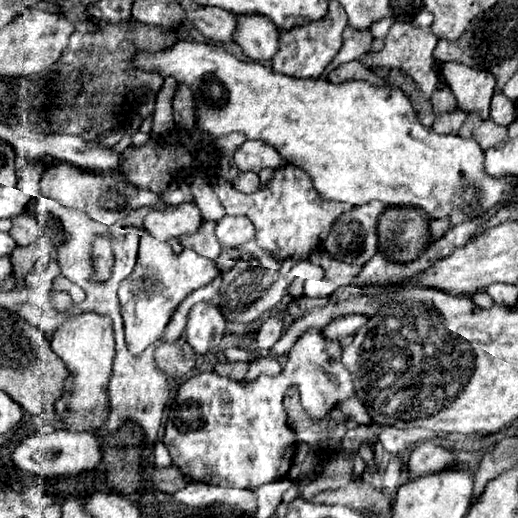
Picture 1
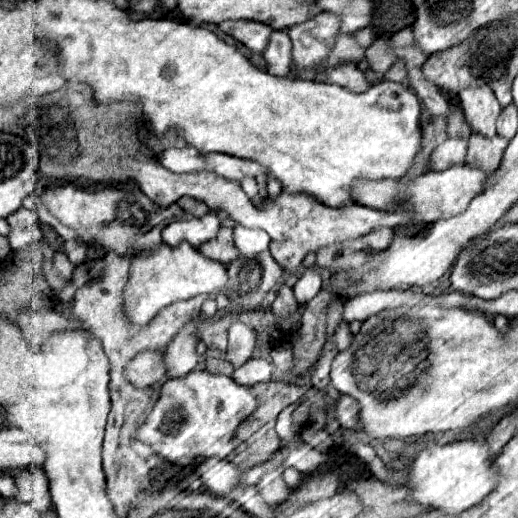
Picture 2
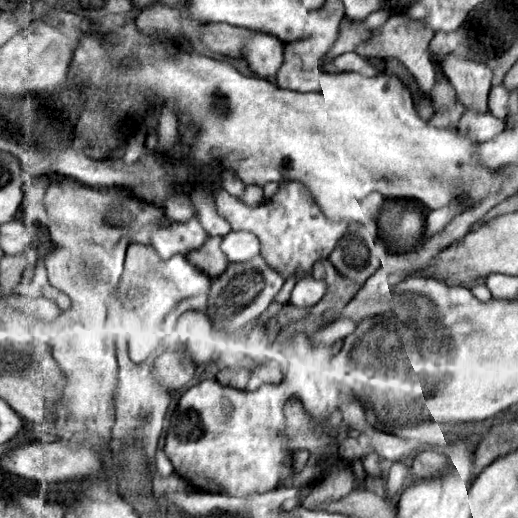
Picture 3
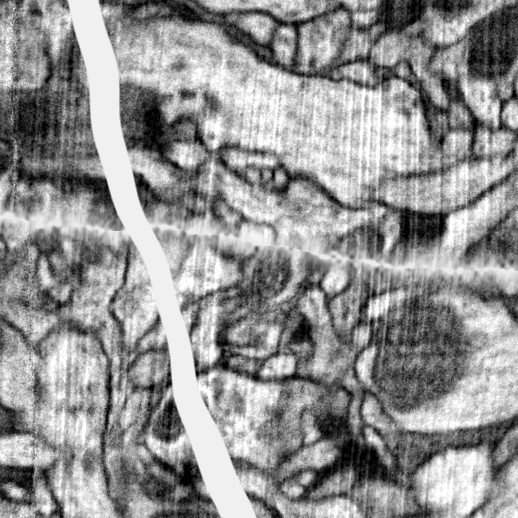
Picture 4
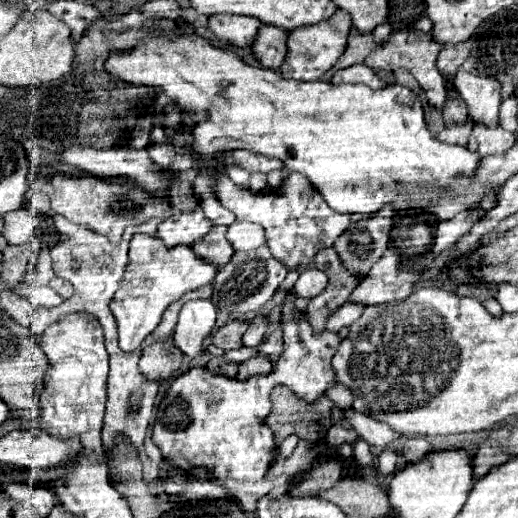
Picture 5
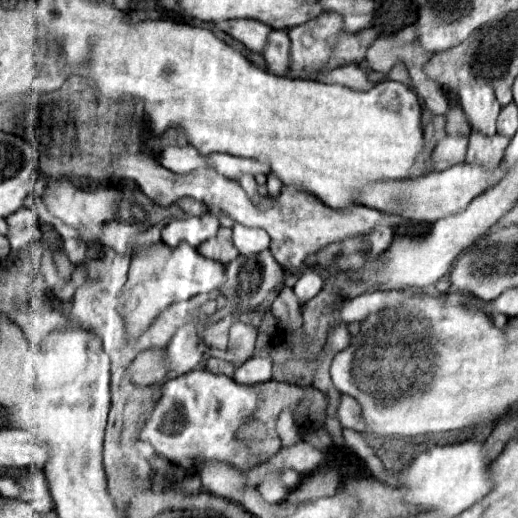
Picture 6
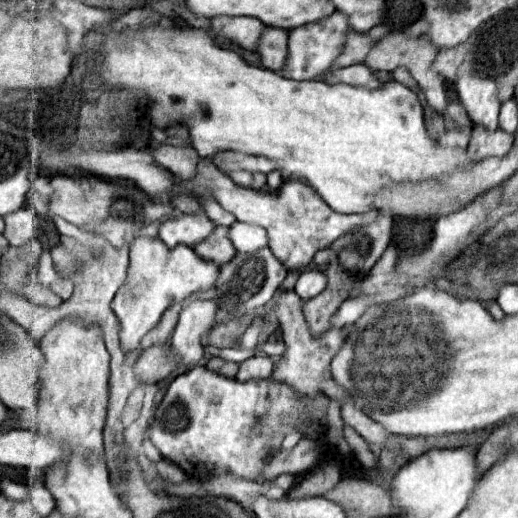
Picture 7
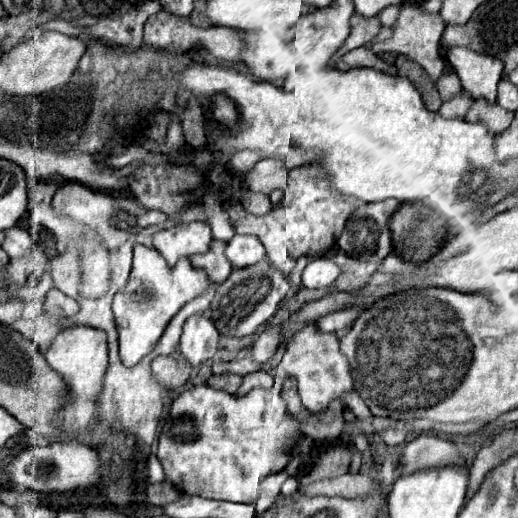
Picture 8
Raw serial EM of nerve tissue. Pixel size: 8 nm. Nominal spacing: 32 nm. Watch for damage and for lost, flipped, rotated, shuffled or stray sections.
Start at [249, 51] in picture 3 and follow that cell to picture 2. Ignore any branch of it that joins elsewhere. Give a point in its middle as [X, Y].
[280, 55]

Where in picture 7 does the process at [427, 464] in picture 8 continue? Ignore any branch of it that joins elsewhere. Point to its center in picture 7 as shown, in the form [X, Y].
[413, 447]

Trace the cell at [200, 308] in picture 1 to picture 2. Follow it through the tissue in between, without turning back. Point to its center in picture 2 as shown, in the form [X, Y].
[180, 356]

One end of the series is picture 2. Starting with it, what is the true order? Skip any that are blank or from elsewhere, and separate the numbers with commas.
2, 6, 4, 7, 5, 3, 1, 8

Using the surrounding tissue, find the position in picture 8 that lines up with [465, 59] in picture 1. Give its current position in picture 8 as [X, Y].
[472, 45]

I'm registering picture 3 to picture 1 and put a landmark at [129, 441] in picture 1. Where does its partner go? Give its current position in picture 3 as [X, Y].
[130, 450]

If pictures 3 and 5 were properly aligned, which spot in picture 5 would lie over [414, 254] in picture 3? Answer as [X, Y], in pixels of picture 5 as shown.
[424, 266]

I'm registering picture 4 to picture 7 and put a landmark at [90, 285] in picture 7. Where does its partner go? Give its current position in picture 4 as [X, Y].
[87, 289]

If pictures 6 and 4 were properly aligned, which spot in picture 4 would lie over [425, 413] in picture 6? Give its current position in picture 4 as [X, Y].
[442, 412]

